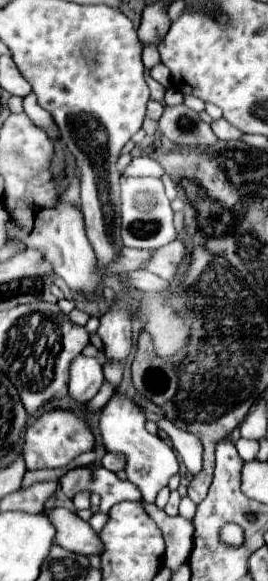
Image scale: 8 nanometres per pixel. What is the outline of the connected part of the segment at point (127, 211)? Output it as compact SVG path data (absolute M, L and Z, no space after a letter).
M121 176L121 218L123 218L123 244L129 248L155 250L175 240L171 202L165 196L165 188L159 178Z

